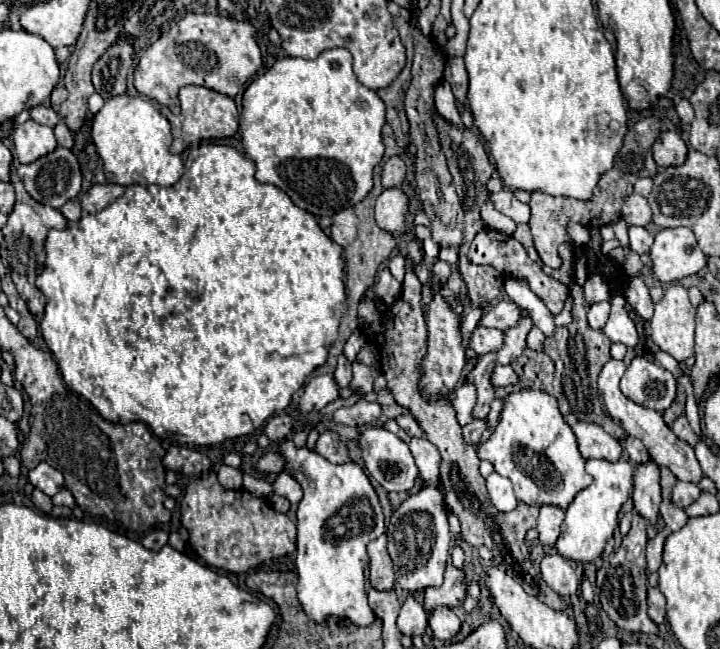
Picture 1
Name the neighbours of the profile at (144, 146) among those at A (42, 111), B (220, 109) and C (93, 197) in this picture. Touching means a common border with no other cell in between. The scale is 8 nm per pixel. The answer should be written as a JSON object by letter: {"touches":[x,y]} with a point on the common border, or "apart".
{"A":"apart","B":{"touches":[172,141]},"C":{"touches":[116,183]}}

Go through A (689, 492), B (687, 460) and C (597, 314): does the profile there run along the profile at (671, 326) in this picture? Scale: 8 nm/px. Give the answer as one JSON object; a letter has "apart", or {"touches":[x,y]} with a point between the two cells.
{"A":"apart","B":"apart","C":"apart"}

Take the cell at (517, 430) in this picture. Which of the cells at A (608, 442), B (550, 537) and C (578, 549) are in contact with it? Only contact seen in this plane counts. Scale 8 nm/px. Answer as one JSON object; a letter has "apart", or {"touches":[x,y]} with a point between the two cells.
{"A":{"touches":[577,445]},"B":{"touches":[553,505]},"C":{"touches":[584,487]}}

